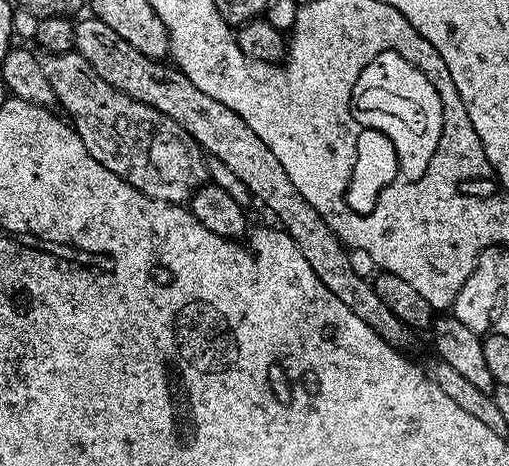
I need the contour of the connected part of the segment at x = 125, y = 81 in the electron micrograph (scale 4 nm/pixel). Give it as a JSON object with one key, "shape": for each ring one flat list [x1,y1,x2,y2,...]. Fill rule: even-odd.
{"shape":[[87,17,81,23,75,24,76,45,74,50,114,89,134,97,134,101,142,101,178,121,190,137,211,158,223,161,229,167,230,173,238,177,246,185,246,189,252,195,253,200,264,202,264,207,270,214,276,215,275,222,288,234,288,238,302,249,302,257,310,264,310,269,318,273,318,281,338,297,341,307,350,309,354,317,358,317,374,333,378,333,387,343,397,349,411,341,414,335,413,328,408,327,383,303,382,297,378,297,375,286,368,283,356,272,352,264,349,248,341,243,340,238,333,233,327,221,320,216,320,208,312,204,311,199,305,197,298,189,294,181,290,181,288,169,282,165,278,157,274,157,270,144,263,135,259,135,256,128,248,124,247,119,238,117,237,111,227,107,222,101,214,101,210,93,202,93,198,85,190,81,180,72,179,67,169,65,159,59,146,57,146,53,138,53,130,41,122,41,110,25,106,25,100,19]]}

